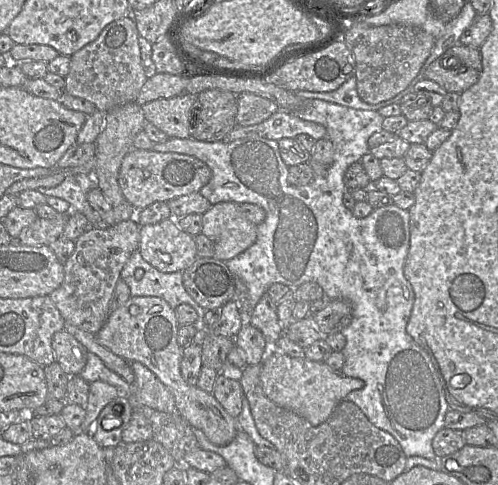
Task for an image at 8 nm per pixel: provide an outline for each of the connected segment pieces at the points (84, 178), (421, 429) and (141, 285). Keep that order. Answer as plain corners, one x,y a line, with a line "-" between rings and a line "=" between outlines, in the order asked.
90,172
88,175
78,174
67,177
56,187
38,187
36,191
46,197
52,196
67,201
71,206
70,212
82,213
94,228
105,228
107,225
87,201
88,191
94,188
98,188
98,180
95,178
95,173
=
305,99
301,109
292,112
299,118
319,123
323,125
326,129
327,138
329,138
334,147
333,162
327,168
327,174
325,177
316,177
310,183
303,186
292,186
288,182
288,169
289,167
283,162
279,149
278,143
275,140
270,140
263,137
245,137
237,139
231,142
226,142
224,140
217,142
203,142
198,141
193,138
169,138
167,141
162,143
155,143
152,150
156,152
174,152
180,154
186,154
193,156
205,164
211,170
211,178
209,182
204,185
199,193
206,198
209,197
210,203
212,205
219,202
233,202
233,200
247,200
251,204
259,204
262,209
264,209
266,216
265,219
257,225
257,239
253,245
251,245
244,252
235,256
234,258
227,260
226,264
234,277
240,278
246,285
249,295
249,304
251,313
261,297
266,293
266,290
272,284
283,284
291,289
295,289
300,285
308,282
317,283
324,291
325,297
329,300
341,299
347,301
352,307
353,318
351,323
344,328
341,333
346,338
346,345
341,353
345,357
345,363
341,370
341,374
347,377
359,378
364,381
364,386
361,389
351,391
345,400
355,403
361,411
366,415
368,420
374,424
376,427
385,430
390,433
400,444
405,455
410,456
421,456
427,459
434,460
438,458
432,447
432,440
436,433
444,428
444,419
447,412
450,410
449,405
446,400
446,395
444,388
439,379
439,374
437,373
435,367
433,366
427,353
413,340
413,338
406,332
406,325
409,321
413,303
414,303
414,291
411,284
404,275
404,264
408,255
410,246
410,216
409,211
402,209
394,204
386,205
381,208
373,209
373,211
364,218
357,218
353,213
345,207
343,204
343,194
346,190
344,184
344,174
347,168
354,162
361,162
361,158
369,153
368,139
369,137
381,130
382,122
384,117
382,117
378,111
369,111
362,109
354,109
346,107
340,104
327,102
320,99
=
136,250
124,265
120,279
129,286
132,297
162,298
172,309
176,309
181,304
190,305
198,314
200,334
205,332
206,327
200,325
200,321
206,310
185,290
182,272
161,272
147,263

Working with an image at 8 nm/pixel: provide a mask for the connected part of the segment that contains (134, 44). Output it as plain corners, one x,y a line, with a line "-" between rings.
130,14
108,24
91,43
70,56
64,93
85,99
102,113
135,102
147,80
139,47
139,32

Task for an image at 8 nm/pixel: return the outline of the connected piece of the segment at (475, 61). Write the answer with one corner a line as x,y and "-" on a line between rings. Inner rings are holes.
457,45
431,63
425,78
436,82
447,92
461,94
478,81
481,73
480,48

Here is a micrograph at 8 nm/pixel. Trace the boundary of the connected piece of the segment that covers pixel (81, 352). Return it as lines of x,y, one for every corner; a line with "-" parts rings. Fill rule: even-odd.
65,330
52,338
52,349
57,362
68,376
79,376
87,363
88,350

